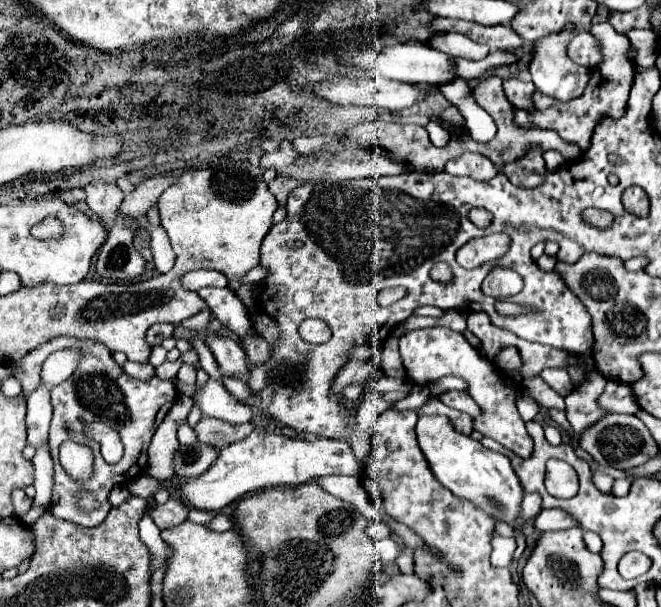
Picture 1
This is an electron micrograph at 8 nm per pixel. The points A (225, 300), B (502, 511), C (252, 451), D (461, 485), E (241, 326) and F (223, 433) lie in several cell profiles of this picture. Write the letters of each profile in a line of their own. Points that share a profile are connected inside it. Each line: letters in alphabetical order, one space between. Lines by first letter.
A E
B D
C
F

